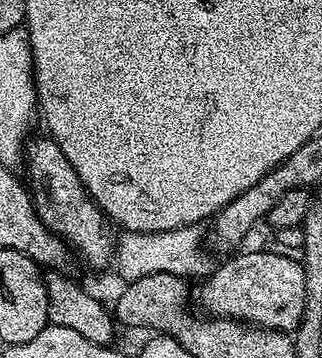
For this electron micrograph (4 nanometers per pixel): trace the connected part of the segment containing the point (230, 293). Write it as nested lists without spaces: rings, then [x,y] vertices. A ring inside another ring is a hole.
[[[245,251],[208,272],[201,287],[201,303],[210,316],[218,319],[235,319],[238,323],[263,327],[266,331],[293,333],[300,325],[304,313],[304,269],[289,255],[277,251]]]

